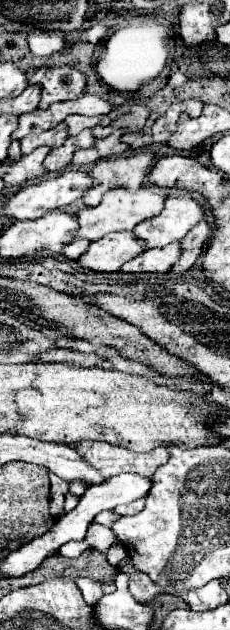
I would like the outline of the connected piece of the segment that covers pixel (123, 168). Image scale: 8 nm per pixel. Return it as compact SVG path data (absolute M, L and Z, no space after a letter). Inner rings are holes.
M137 151L129 157L113 157L97 161L95 167L91 169L93 187L87 191L83 201L89 207L95 207L109 189L115 187L139 189L145 183L145 177L149 175L153 163L155 153L149 151Z

